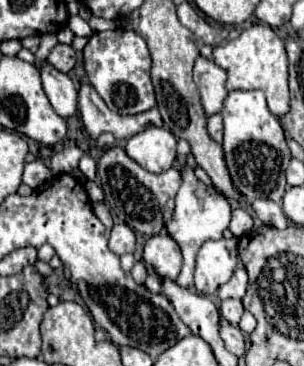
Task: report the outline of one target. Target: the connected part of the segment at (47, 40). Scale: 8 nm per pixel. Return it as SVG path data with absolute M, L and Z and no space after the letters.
M43 33L41 35L41 45L39 45L39 51L35 53L37 61L45 61L47 53L57 45L57 35L55 33Z

